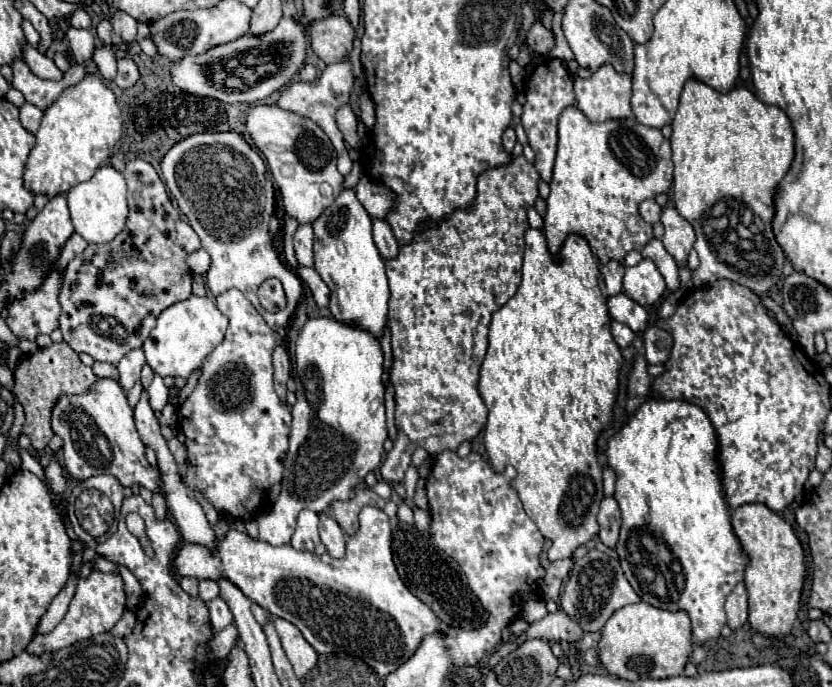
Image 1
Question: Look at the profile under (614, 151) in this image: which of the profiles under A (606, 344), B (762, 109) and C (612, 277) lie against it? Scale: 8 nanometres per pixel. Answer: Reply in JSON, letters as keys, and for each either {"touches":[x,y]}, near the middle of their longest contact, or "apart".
{"A":{"touches":[586,241]},"B":{"touches":[673,165]},"C":{"touches":[610,260]}}

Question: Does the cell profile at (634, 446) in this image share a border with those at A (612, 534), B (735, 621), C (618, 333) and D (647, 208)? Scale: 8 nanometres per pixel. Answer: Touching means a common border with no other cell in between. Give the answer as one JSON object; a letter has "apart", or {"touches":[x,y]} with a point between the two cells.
{"A":{"touches":[621,519]},"B":{"touches":[725,601]},"C":"apart","D":"apart"}

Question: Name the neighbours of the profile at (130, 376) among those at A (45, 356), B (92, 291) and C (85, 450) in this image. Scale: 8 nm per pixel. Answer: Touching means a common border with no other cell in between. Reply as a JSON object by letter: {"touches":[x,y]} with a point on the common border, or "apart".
{"A":"apart","B":{"touches":[127,353]},"C":{"touches":[121,386]}}

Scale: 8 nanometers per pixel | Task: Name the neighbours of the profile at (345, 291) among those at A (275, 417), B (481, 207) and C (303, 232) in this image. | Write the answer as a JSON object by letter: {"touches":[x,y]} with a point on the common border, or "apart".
{"A":"apart","B":{"touches":[389,291]},"C":{"touches":[313,244]}}

